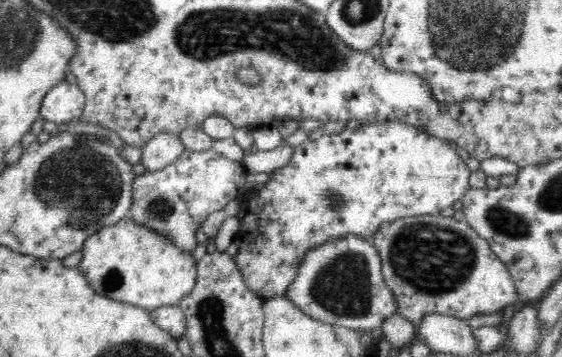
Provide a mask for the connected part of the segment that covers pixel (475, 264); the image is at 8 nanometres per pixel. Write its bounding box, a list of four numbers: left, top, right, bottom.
[371,213,521,331]

